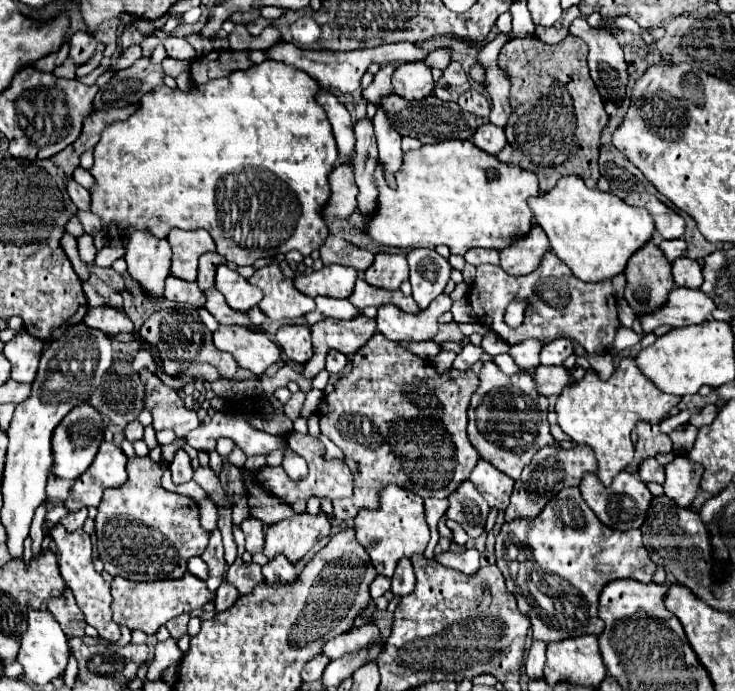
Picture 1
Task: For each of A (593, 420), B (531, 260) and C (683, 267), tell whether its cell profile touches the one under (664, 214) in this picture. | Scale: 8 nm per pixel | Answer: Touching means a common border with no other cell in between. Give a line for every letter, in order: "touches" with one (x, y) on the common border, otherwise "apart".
A: apart
B: apart
C: apart

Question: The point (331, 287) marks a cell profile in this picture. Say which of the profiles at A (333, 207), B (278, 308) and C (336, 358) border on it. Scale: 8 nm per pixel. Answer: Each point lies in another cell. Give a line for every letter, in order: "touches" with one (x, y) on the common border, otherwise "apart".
A: apart
B: touches (301, 291)
C: apart

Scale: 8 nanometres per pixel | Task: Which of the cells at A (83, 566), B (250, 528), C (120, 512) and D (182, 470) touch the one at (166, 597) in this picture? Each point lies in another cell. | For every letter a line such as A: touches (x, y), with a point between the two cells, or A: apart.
A: touches (111, 607)
B: apart
C: touches (149, 581)
D: apart

